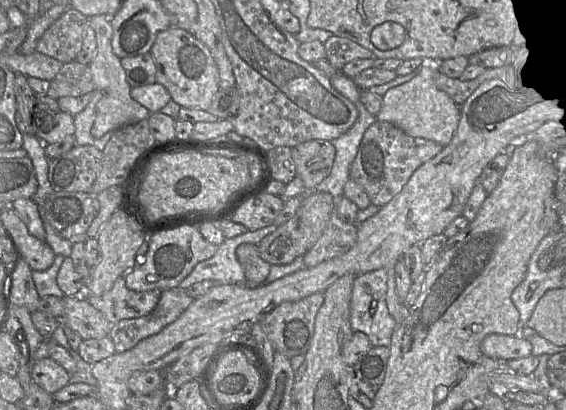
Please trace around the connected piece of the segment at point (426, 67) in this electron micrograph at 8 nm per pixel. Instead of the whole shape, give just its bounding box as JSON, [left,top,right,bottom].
[376,62,461,146]

